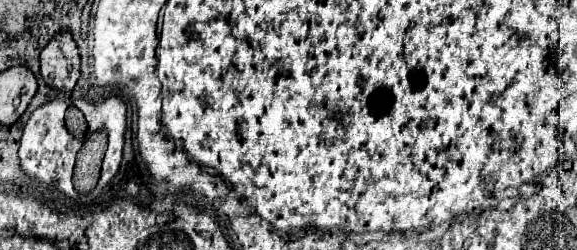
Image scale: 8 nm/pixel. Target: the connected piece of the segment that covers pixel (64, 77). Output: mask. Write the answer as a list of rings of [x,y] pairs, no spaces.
[[[69,32],[57,34],[41,52],[41,76],[59,90],[71,92],[79,78],[79,52]]]

